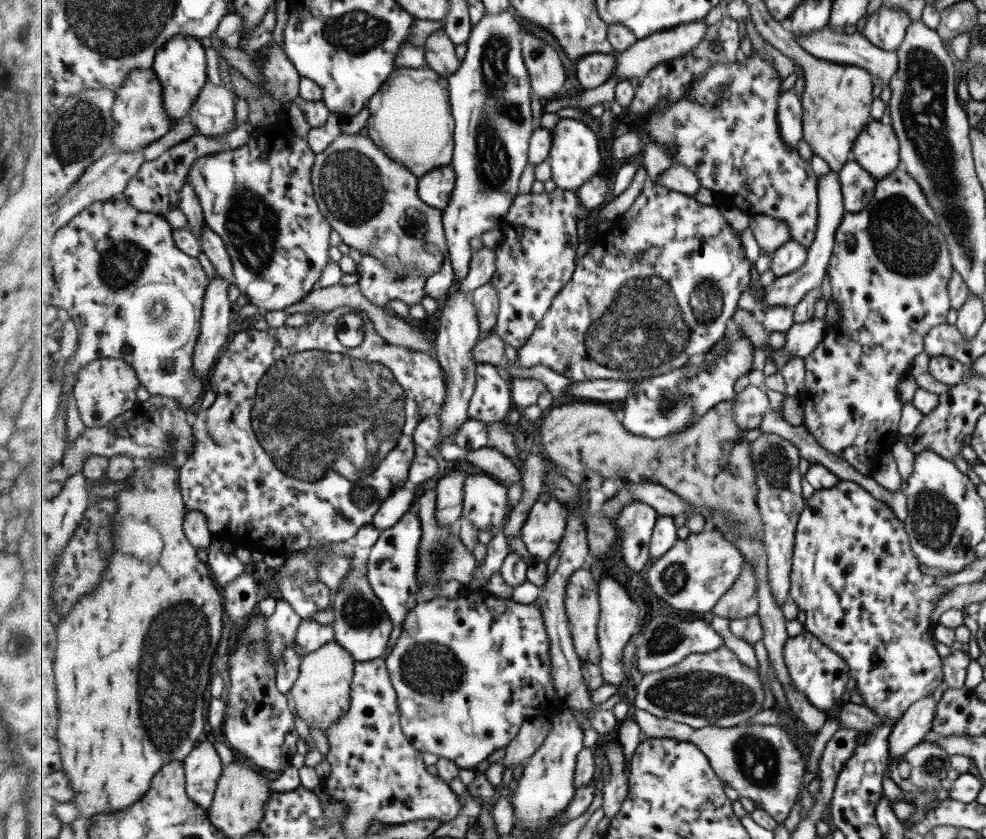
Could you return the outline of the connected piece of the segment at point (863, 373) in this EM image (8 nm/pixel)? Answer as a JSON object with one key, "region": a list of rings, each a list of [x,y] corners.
{"region":[[[895,169],[888,176],[877,180],[873,192],[873,198],[860,212],[852,214],[843,211],[839,226],[835,229],[834,243],[830,252],[826,275],[829,277],[831,298],[835,299],[835,302],[838,302],[841,307],[841,316],[836,324],[825,330],[821,342],[807,356],[802,358],[804,362],[802,391],[808,403],[807,407],[801,411],[801,424],[806,427],[809,434],[813,435],[813,438],[821,448],[831,452],[831,454],[835,454],[835,456],[839,456],[839,458],[843,458],[857,472],[866,476],[870,476],[870,473],[875,470],[879,462],[879,457],[887,453],[891,445],[900,436],[898,433],[898,422],[902,404],[898,397],[898,382],[908,374],[914,356],[924,352],[922,342],[927,330],[936,325],[946,323],[946,314],[950,307],[946,284],[953,270],[943,235],[935,226],[936,220],[933,211],[927,206],[925,197],[923,197],[923,191],[919,189],[917,183],[911,181],[905,171]]]}

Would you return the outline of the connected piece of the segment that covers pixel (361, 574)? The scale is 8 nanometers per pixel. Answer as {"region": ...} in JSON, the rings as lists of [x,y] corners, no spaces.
{"region":[[[355,564],[351,574],[344,580],[345,584],[341,586],[339,592],[336,592],[332,600],[335,613],[335,622],[332,625],[335,629],[336,641],[351,653],[356,662],[385,658],[387,642],[395,628],[394,621],[383,602],[375,595],[367,575],[359,564]]]}

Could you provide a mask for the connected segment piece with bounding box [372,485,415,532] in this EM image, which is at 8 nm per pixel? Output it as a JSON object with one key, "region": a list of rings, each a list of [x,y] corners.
{"region":[[[412,485],[398,488],[383,502],[374,516],[372,526],[379,532],[391,529],[414,504]]]}

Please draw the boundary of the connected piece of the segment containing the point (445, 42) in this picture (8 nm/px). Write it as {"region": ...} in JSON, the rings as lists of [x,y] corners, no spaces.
{"region":[[[444,26],[429,36],[426,50],[427,66],[443,77],[451,77],[461,68],[462,60],[457,57],[456,45],[444,31]]]}

